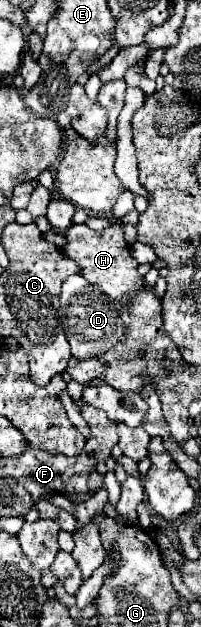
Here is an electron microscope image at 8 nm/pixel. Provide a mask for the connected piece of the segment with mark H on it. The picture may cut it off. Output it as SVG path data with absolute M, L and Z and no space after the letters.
M73 224L65 232L65 240L67 240L67 244L63 244L61 252L67 258L71 258L73 262L77 262L81 266L81 276L89 284L99 286L109 298L113 298L113 300L129 298L129 296L135 296L145 286L143 276L137 272L139 262L133 260L131 246L125 242L121 226L111 226L107 230L87 234L85 224Z

